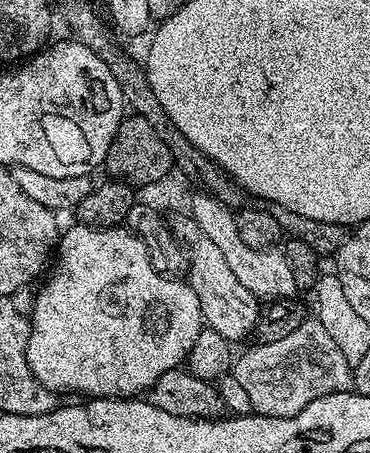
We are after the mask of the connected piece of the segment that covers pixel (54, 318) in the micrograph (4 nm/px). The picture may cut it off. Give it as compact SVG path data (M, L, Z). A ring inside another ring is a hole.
M78 223L72 224L72 226L72 229L64 228L62 230L57 242L57 256L54 258L53 268L46 274L46 277L48 276L47 282L40 287L39 293L37 289L33 297L29 314L31 334L27 343L29 371L33 371L33 375L45 388L59 395L62 393L84 393L84 398L90 399L93 397L134 398L136 395L146 394L151 385L157 383L157 379L161 375L165 375L165 371L180 368L186 362L189 351L197 340L197 335L205 328L205 322L201 315L201 303L197 303L197 295L191 290L190 284L186 280L164 277L162 273L156 271L145 243L130 229L126 227L98 229Z

